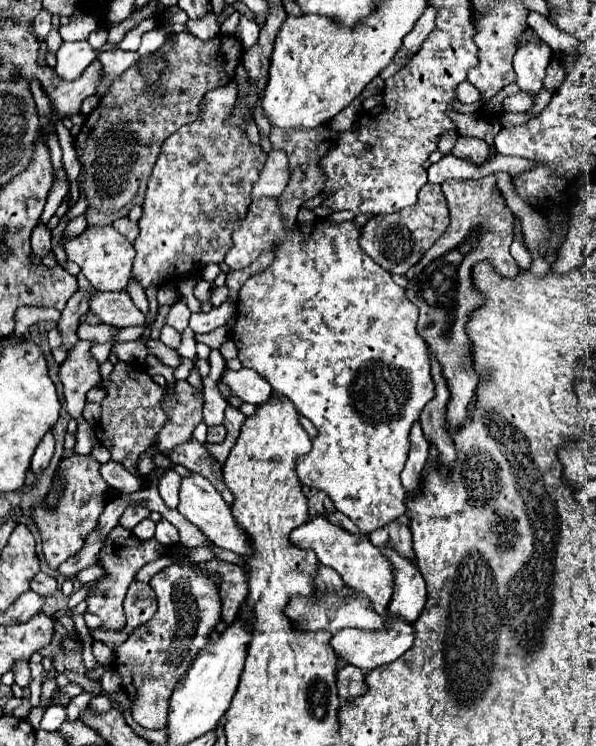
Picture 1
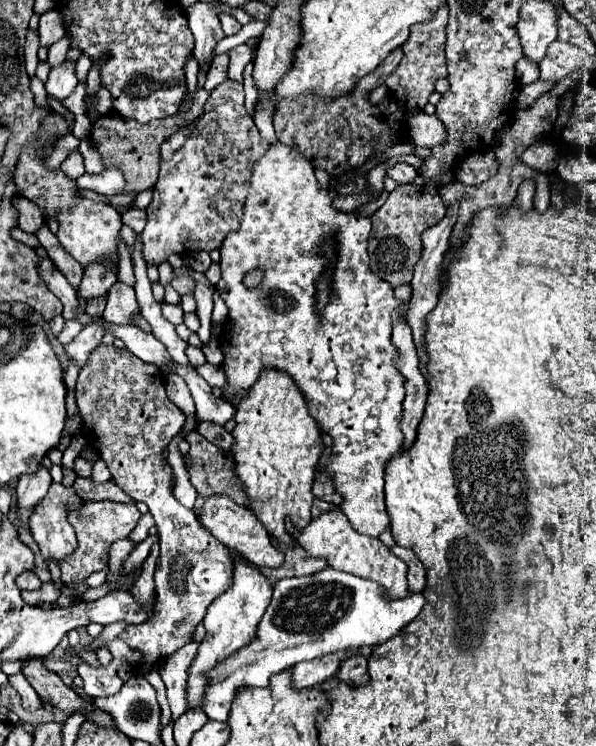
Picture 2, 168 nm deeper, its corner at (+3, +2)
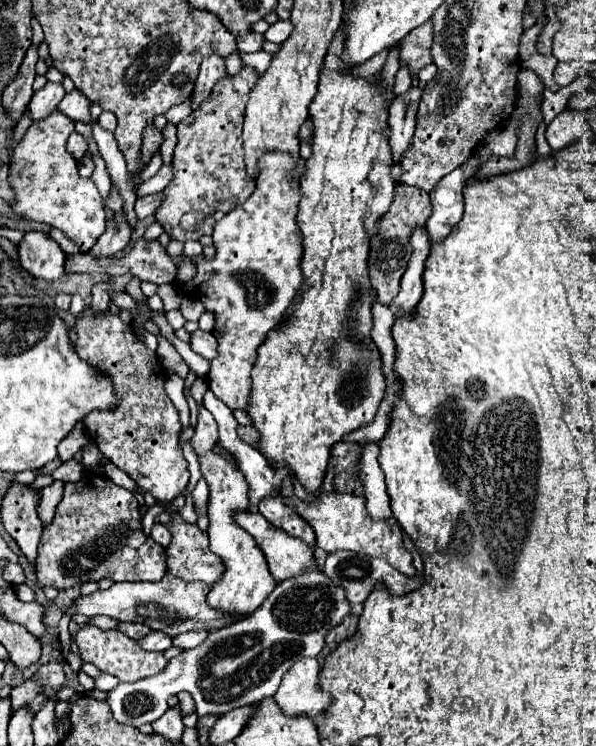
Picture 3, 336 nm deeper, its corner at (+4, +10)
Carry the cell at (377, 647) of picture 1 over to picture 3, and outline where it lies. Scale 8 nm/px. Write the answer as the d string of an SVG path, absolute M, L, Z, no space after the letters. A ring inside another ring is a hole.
M303 657L286 673L274 701L286 717L310 717L316 721L330 705L330 693L319 683L320 665L316 658Z

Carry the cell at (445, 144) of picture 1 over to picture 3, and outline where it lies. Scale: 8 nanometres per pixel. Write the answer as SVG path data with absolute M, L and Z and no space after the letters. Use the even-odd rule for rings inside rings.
M406 65L400 67L400 71L396 73L396 83L394 83L394 93L402 95L412 87L412 79L410 79L410 71Z

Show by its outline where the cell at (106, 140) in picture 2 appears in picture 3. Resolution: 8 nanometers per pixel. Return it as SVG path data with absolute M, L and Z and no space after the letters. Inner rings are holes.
M148 125L146 133L144 133L144 145L142 145L142 161L144 161L144 165L150 163L154 151L160 147L160 143L162 143L160 131L154 125Z

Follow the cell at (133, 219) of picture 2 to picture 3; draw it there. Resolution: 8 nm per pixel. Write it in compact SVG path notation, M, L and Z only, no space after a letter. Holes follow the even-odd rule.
M154 193L154 195L146 195L146 197L140 197L136 201L136 215L138 219L144 219L148 215L154 215L158 211L158 207L162 205L164 201L164 193Z

